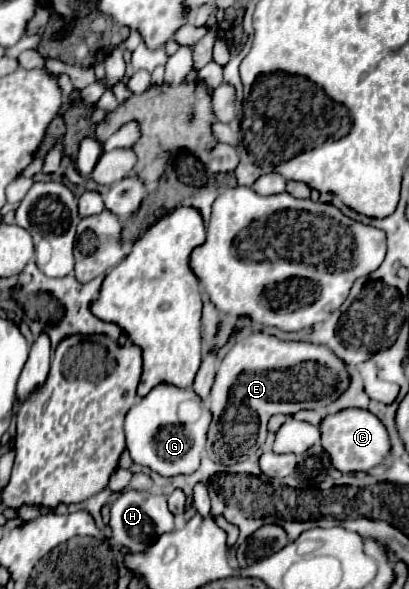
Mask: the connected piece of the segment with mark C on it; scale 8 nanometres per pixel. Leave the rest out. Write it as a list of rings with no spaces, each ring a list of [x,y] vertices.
[[[342,410],[338,414],[326,416],[322,420],[322,446],[332,458],[332,466],[344,474],[350,472],[368,472],[370,468],[384,462],[390,454],[390,438],[384,424],[368,410]]]

